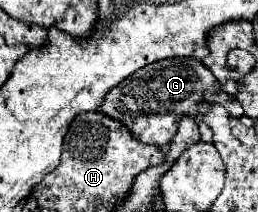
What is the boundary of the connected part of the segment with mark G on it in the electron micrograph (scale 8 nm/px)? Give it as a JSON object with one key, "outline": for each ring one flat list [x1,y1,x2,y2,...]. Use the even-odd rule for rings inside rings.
{"outline":[[173,57,145,65,139,73,127,77,123,85,117,85,107,93,99,111,123,121,123,125,127,125,135,137,141,137,143,143,165,145,175,137,177,125,183,117,195,119,199,115,205,93,219,93,219,89,217,79,201,61,191,57]]}

